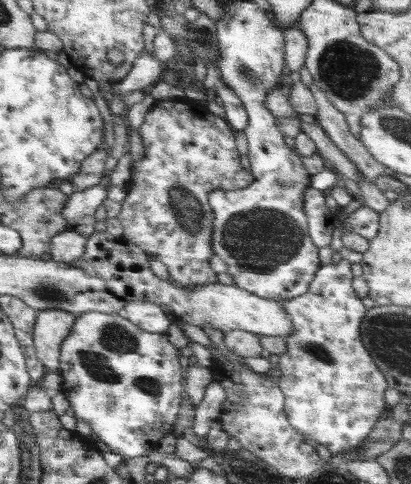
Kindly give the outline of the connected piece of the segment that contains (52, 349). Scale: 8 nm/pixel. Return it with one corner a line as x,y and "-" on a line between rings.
62,309
39,310
34,325
36,356
48,371
57,371
60,364
59,348
69,335
77,315

